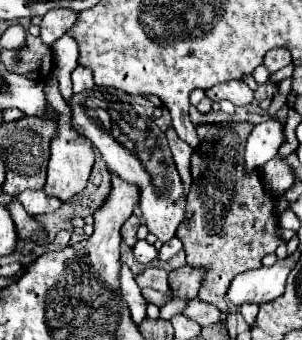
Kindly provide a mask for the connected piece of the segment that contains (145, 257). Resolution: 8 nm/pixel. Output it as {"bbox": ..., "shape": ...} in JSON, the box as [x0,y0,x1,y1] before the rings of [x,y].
{"bbox":[132,240,158,264],"shape":[[[138,240],[136,242],[136,246],[132,248],[132,252],[134,252],[134,258],[140,262],[140,264],[150,264],[152,260],[156,260],[156,256],[158,256],[158,250],[152,246],[152,244],[148,244],[146,240]]]}

